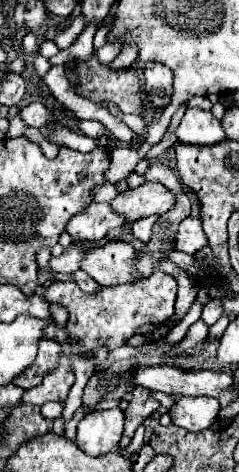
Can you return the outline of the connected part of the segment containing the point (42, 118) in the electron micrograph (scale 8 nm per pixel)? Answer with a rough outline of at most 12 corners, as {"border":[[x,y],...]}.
{"border":[[32,102],[20,116],[32,128],[56,120],[44,102]]}

